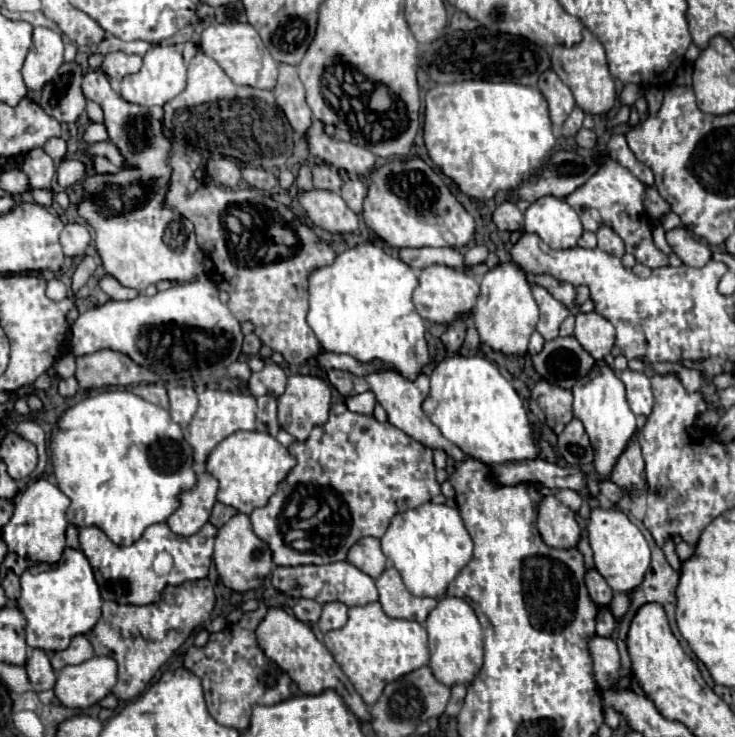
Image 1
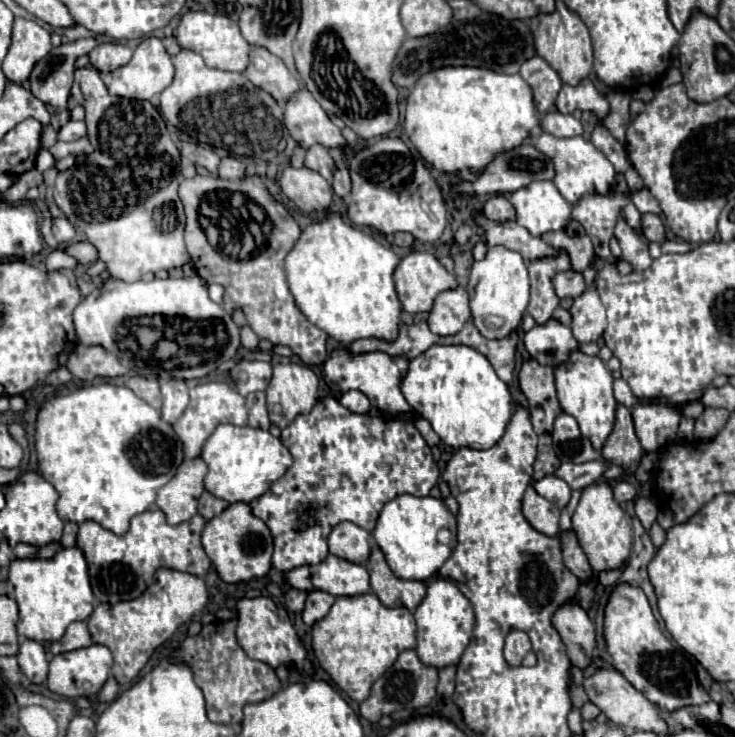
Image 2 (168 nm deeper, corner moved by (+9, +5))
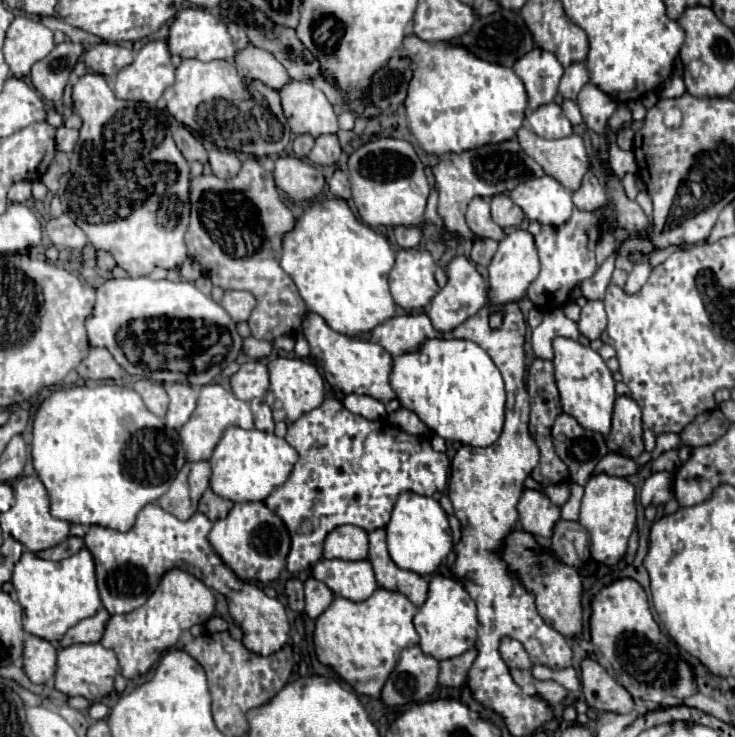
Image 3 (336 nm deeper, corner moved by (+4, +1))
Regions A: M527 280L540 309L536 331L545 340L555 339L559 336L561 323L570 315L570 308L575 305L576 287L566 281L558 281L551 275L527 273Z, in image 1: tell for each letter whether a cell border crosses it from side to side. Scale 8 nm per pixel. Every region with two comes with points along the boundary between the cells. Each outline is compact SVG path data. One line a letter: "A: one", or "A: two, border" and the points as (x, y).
A: two, border (532, 286), (536, 283), (541, 284), (569, 308)

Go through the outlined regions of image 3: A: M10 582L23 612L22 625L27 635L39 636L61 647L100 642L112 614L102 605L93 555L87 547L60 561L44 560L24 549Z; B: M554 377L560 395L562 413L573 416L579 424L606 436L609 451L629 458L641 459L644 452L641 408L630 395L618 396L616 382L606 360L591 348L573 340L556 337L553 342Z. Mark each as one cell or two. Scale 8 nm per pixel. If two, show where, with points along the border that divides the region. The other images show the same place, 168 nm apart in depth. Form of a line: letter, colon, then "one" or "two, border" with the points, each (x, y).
A: two, border (103, 606), (93, 615), (75, 623), (62, 636), (59, 644)
B: two, border (617, 395), (612, 407), (610, 427), (606, 436)

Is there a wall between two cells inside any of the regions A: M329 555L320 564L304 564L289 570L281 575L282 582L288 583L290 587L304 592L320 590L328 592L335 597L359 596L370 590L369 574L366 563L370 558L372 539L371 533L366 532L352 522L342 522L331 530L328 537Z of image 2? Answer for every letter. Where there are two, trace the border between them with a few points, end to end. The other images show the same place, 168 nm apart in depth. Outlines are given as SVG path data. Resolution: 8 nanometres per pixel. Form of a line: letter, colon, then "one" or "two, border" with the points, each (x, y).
A: two, border (329, 553), (347, 559), (364, 566)

